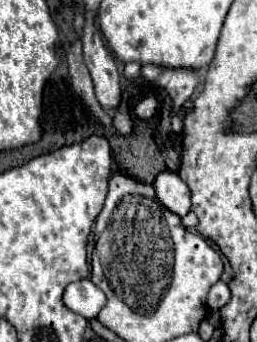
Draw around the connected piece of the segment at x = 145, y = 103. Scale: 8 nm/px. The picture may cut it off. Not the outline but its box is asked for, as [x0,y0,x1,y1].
[135,95,157,119]

